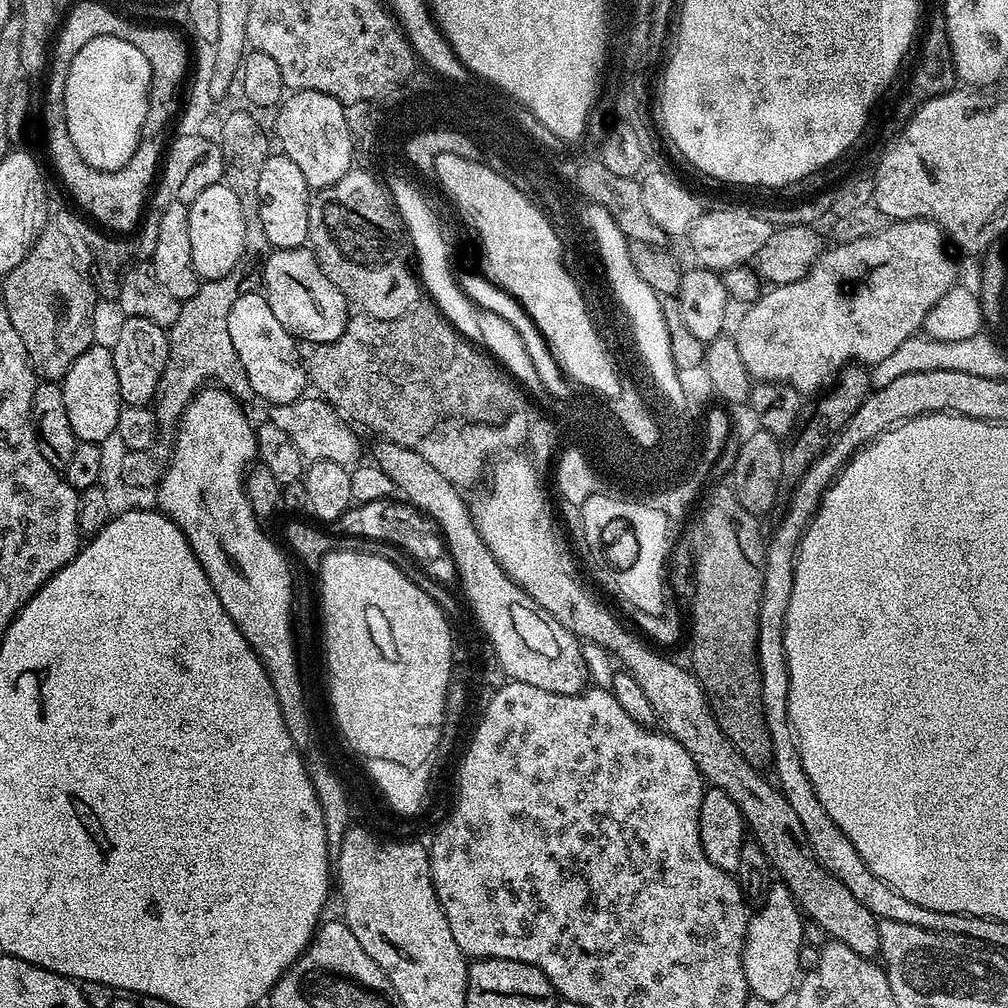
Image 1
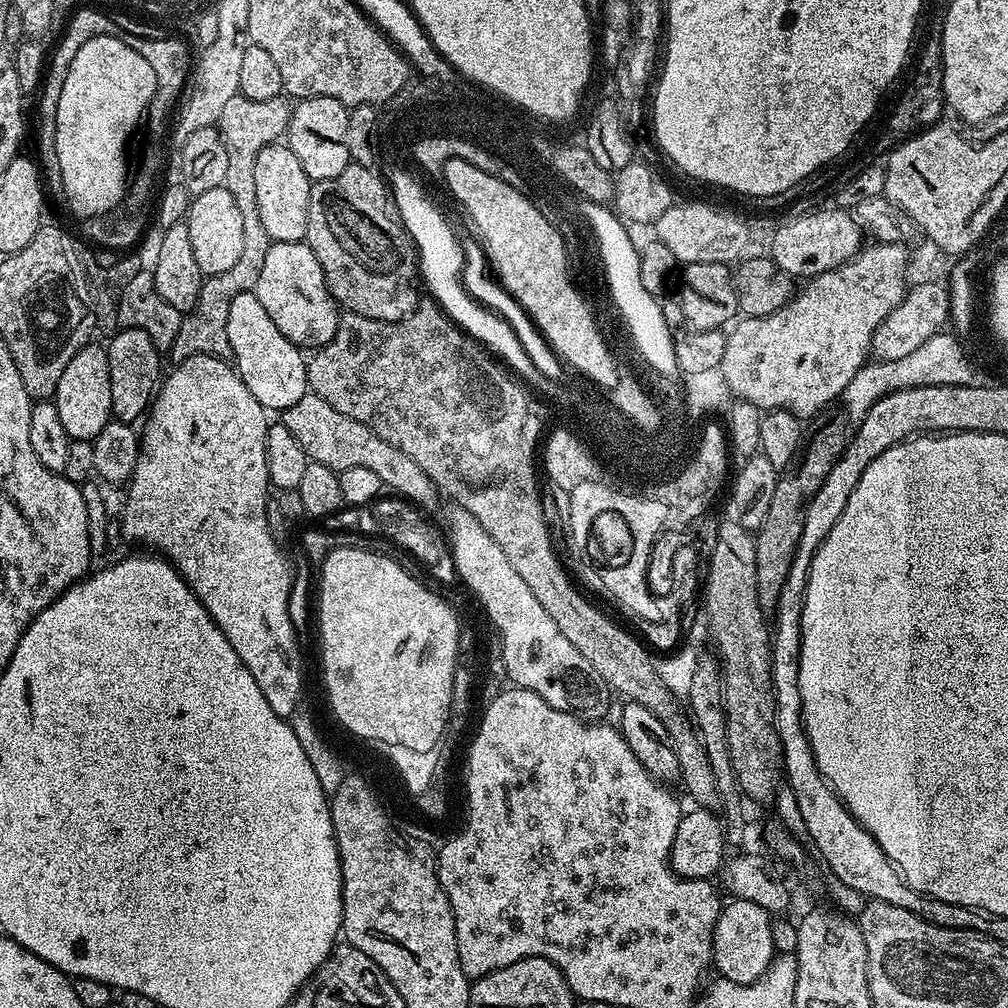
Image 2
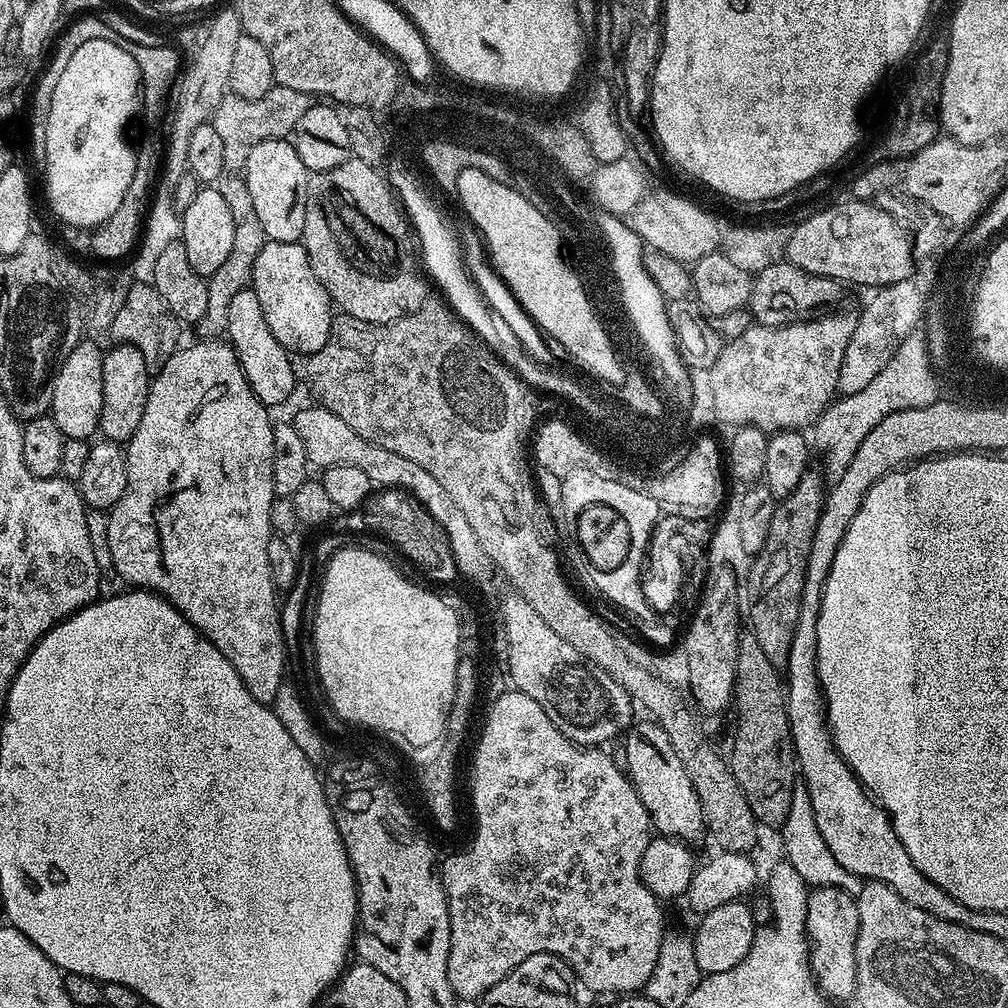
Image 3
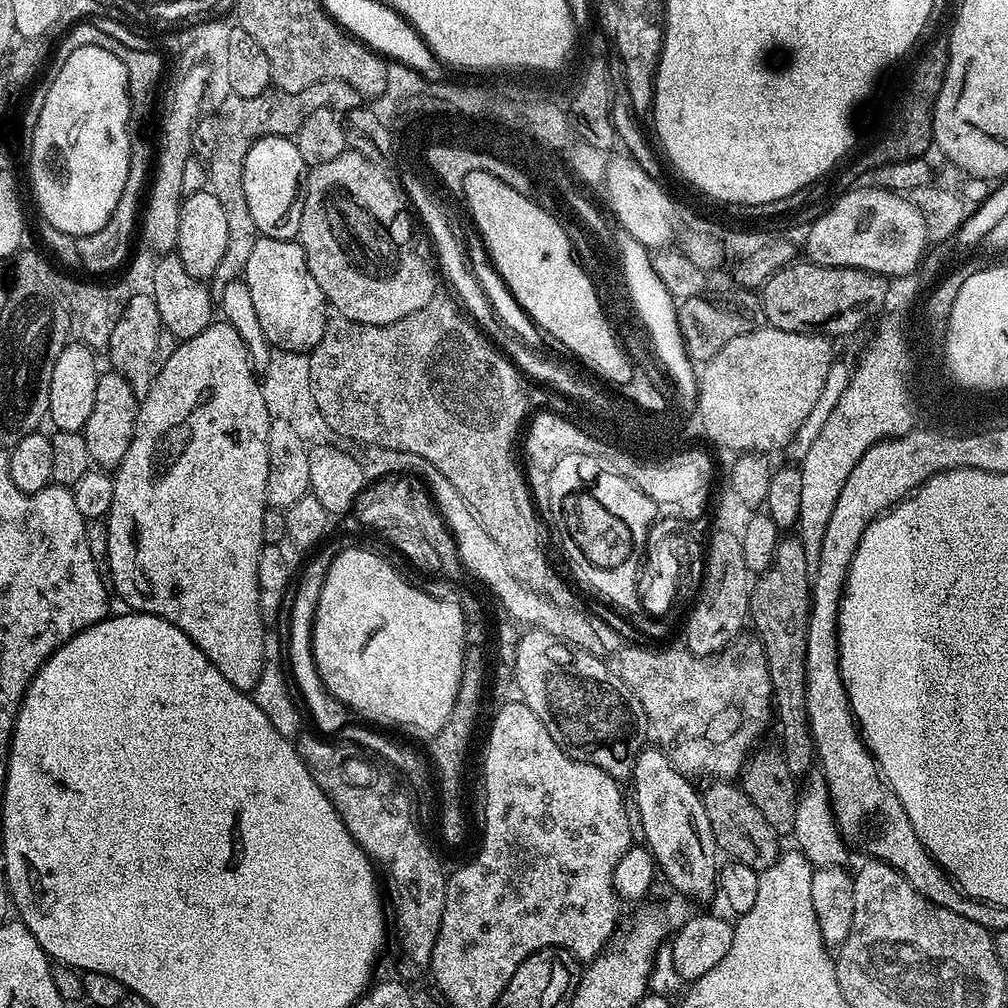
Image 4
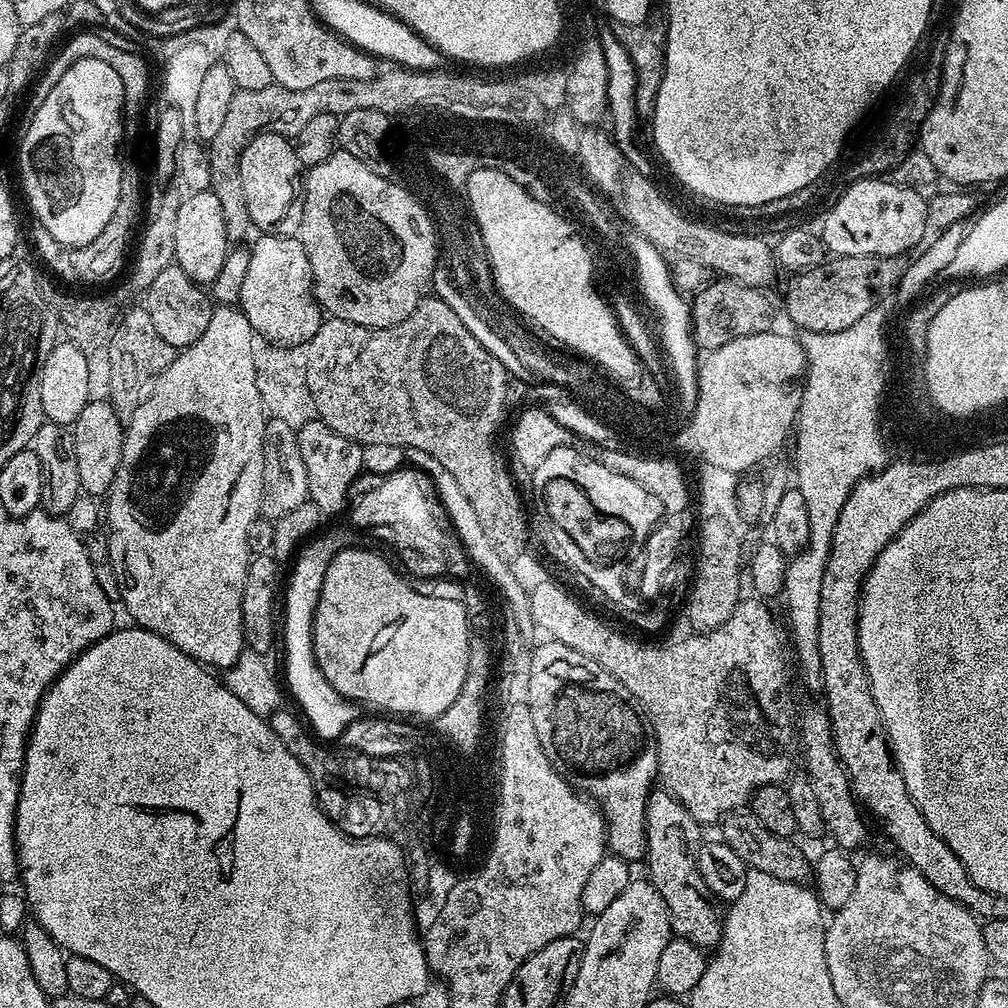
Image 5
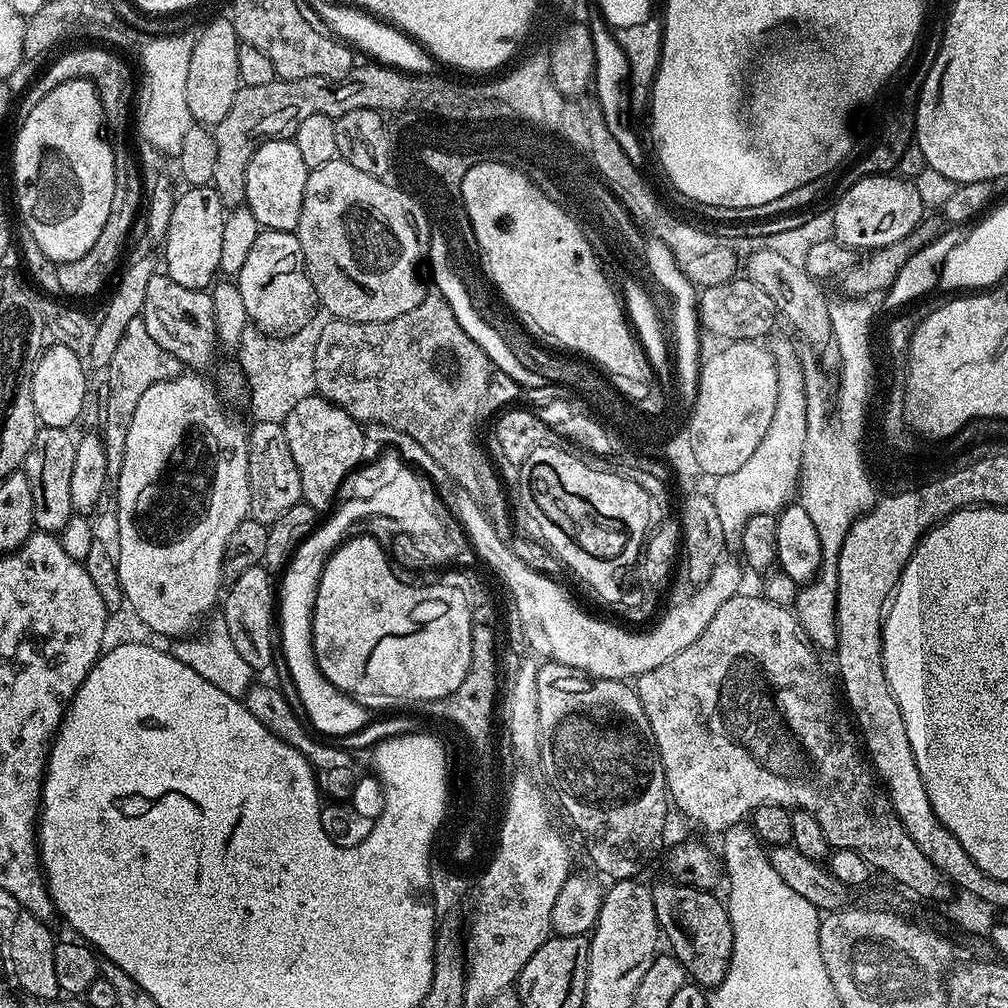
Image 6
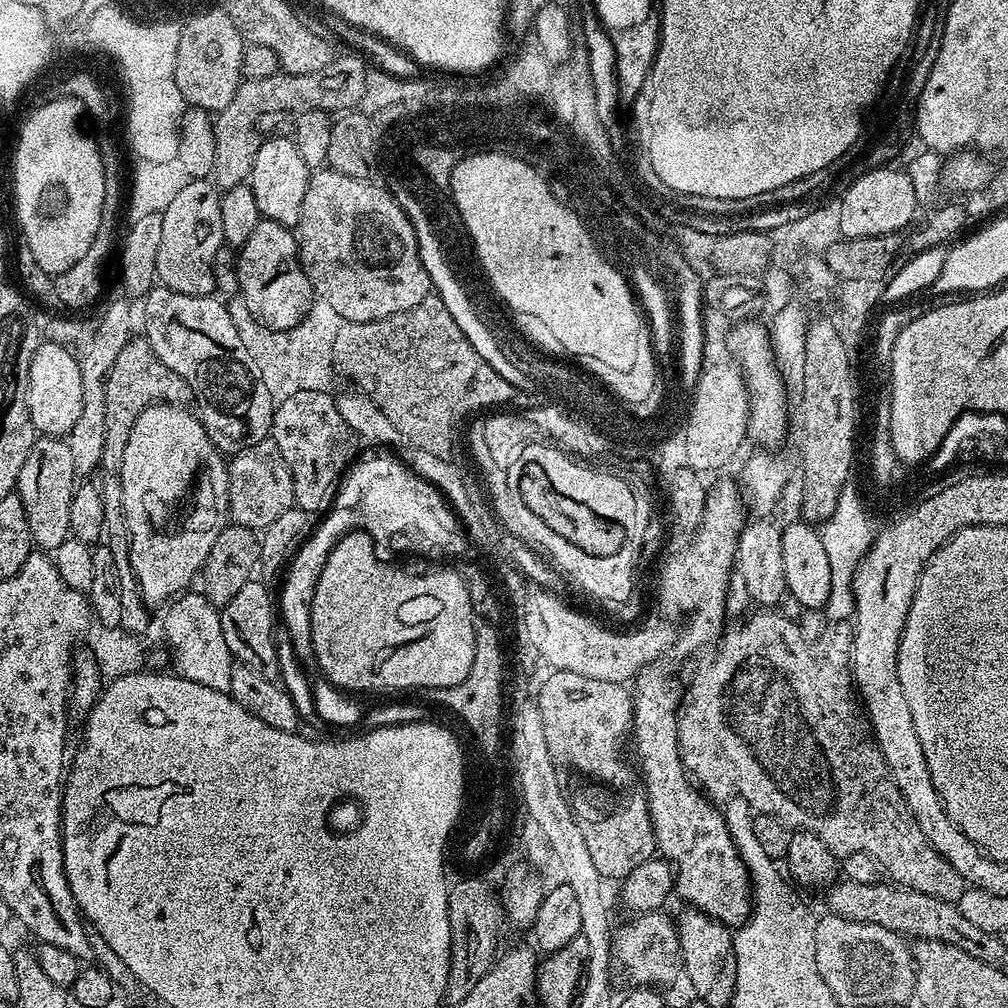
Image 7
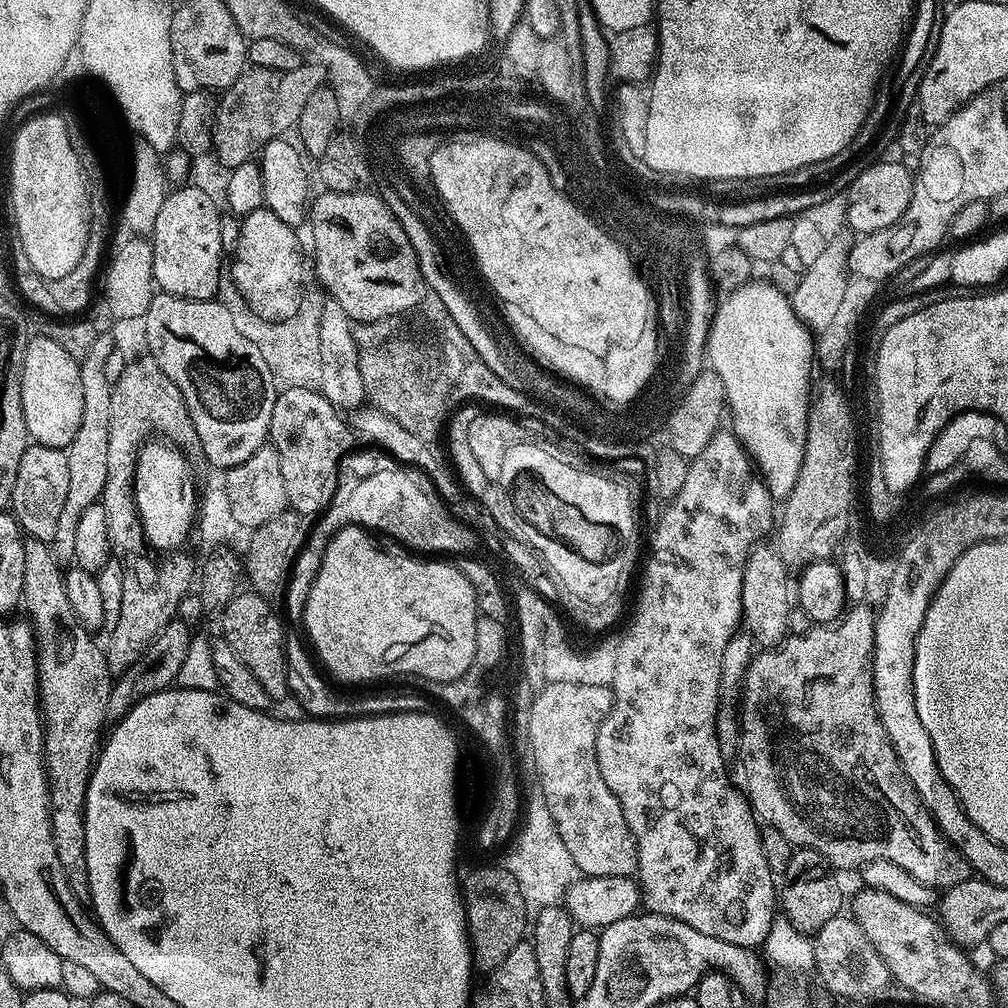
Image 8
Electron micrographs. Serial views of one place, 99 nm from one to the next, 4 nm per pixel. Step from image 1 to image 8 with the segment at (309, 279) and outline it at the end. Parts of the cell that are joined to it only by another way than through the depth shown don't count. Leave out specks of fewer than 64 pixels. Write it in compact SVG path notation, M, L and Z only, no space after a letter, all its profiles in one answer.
M259 208L258 210L254 210L248 216L243 217L239 221L240 224L240 233L236 236L236 257L231 257L230 263L232 266L232 280L237 284L238 290L241 291L242 298L245 303L248 304L250 310L254 315L257 315L258 318L266 319L269 321L281 321L284 318L292 318L294 314L298 314L298 307L296 304L296 300L301 300L302 296L305 294L305 288L303 284L304 280L304 264L306 268L306 260L300 257L300 240L296 235L298 235L297 229L291 228L290 226L286 226L286 222L282 222L278 219L278 217L270 211L269 208Z

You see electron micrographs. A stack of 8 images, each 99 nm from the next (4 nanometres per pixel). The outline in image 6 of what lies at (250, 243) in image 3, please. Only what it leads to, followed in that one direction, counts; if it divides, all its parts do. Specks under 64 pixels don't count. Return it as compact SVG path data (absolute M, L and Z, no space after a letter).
M278 78L274 82L266 82L266 86L242 86L236 91L234 106L230 106L230 111L226 113L226 118L222 118L222 122L214 125L217 158L210 184L224 203L225 209L231 210L244 204L248 164L238 164L238 148L244 152L246 136L257 136L262 142L269 138L283 137L287 133L284 132L287 128L289 131L302 118L310 118L312 110L318 110L316 108L318 88L320 82L316 82L316 78L302 78L302 82Z

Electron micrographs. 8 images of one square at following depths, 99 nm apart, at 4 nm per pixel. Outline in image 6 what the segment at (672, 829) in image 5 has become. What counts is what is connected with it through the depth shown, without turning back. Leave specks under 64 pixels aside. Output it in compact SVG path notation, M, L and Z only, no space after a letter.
M665 878L661 884L653 883L656 920L663 939L668 939L671 955L679 960L685 973L705 990L717 988L726 978L732 957L732 923L723 899L711 896L711 891L692 887L691 884Z

